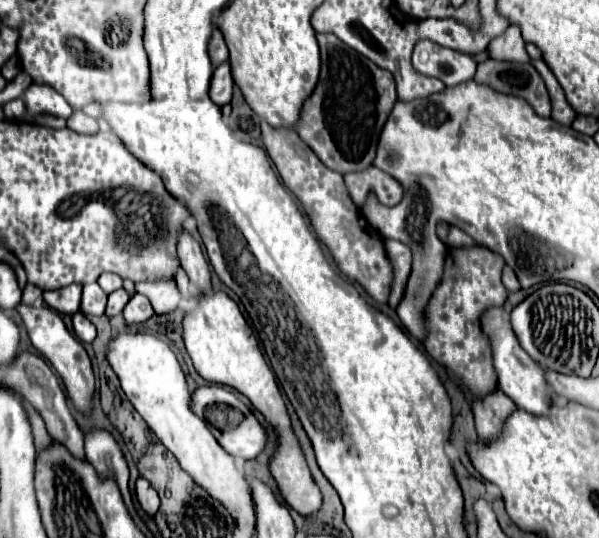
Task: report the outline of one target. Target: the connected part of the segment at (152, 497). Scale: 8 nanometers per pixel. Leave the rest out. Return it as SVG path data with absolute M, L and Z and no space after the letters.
M138 479L136 483L136 497L138 497L138 503L142 505L142 509L154 517L156 511L158 511L158 505L160 505L160 499L156 495L156 491L152 489L152 485L146 481L146 479Z

